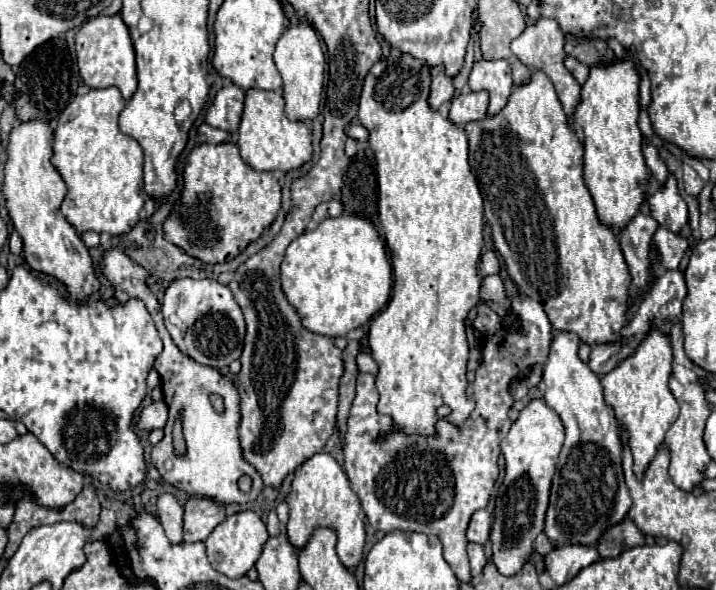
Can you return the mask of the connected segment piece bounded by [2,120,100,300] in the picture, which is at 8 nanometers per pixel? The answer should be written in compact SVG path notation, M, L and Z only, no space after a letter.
M44 120L20 122L10 130L2 194L6 198L8 216L24 242L24 258L30 268L56 276L66 284L70 296L84 300L98 290L100 282L94 276L88 248L60 212L60 204L66 198L66 184L50 164L52 134L50 124Z

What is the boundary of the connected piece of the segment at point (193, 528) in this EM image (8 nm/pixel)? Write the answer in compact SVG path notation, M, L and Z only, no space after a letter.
M188 498L184 504L184 542L204 542L226 520L226 510L212 498Z

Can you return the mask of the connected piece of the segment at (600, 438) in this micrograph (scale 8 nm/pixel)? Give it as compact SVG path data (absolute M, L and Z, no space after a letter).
M558 332L550 342L550 356L544 366L546 404L562 418L566 440L552 480L550 506L546 512L546 536L554 546L574 542L594 546L606 526L626 518L630 508L628 488L622 474L618 420L604 402L600 378L578 356L580 338L574 332Z

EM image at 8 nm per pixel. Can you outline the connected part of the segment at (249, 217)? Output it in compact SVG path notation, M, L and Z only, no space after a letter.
M200 144L188 154L188 162L184 166L184 188L164 222L164 238L188 256L198 258L206 264L228 262L236 258L250 242L262 236L264 228L268 228L276 218L281 202L282 192L276 176L272 172L256 172L250 168L240 158L236 144Z

